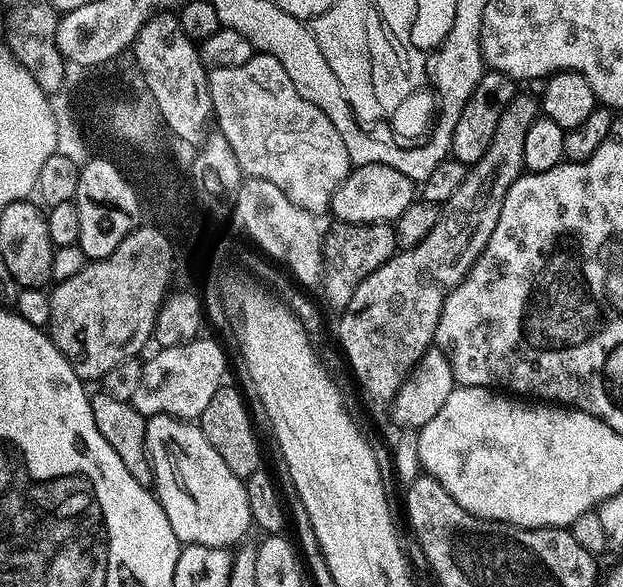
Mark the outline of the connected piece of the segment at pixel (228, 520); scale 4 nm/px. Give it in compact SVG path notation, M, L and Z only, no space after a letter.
M172 415L150 416L145 429L145 445L147 458L151 461L153 494L165 517L169 517L169 525L173 525L173 533L177 533L180 544L231 549L247 530L252 530L246 482L239 479L229 465L225 465L225 457L221 457L221 453L209 445L209 437L205 437L198 422L175 419Z

